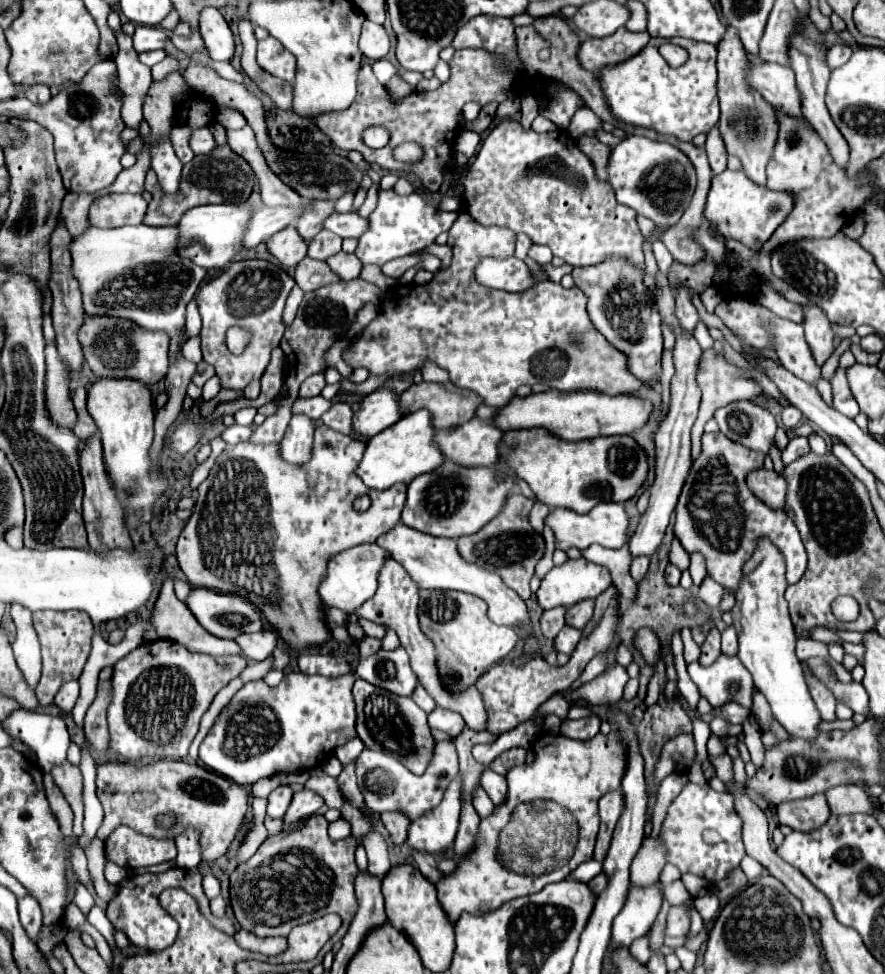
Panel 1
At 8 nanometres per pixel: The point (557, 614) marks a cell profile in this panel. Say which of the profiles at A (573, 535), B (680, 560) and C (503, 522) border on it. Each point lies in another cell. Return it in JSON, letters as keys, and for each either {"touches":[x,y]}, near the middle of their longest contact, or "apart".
{"A":"apart","B":"apart","C":"apart"}

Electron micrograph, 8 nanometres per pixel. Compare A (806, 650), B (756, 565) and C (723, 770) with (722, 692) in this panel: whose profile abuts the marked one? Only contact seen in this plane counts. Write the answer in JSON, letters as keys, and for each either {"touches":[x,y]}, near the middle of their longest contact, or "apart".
{"A":"apart","B":{"touches":[747,669]},"C":"apart"}

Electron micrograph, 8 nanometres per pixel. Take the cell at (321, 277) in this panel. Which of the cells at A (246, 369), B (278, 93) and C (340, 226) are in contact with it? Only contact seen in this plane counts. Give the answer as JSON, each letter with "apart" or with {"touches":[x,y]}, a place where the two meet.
{"A":{"touches":[292,277]},"B":"apart","C":"apart"}

